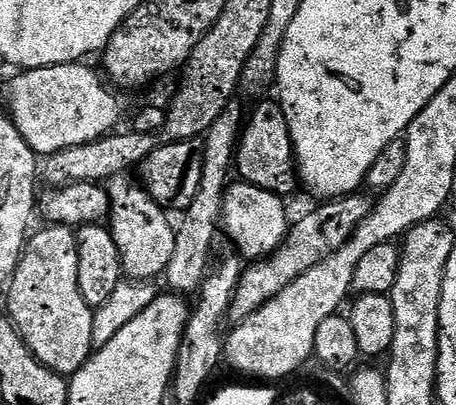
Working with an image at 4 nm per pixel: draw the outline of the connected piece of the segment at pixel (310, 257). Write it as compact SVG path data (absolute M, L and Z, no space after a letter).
M356 192L348 194L346 198L324 201L316 210L309 211L296 226L294 223L288 229L283 245L275 253L268 254L265 260L252 261L244 269L231 301L230 321L235 324L242 322L285 288L289 288L298 277L305 276L311 268L317 268L329 256L333 256L351 239L355 229L368 218L372 209L372 199L367 199L363 192Z

